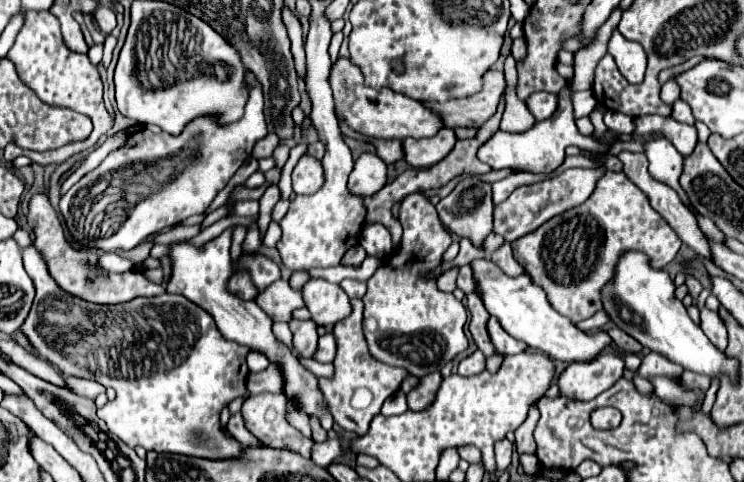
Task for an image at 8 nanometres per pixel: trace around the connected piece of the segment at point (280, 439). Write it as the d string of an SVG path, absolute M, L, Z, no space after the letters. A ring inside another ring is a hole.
M258 394L250 396L242 404L242 418L246 428L264 444L274 448L288 448L306 458L312 454L314 440L292 428L284 420L286 396L282 394Z

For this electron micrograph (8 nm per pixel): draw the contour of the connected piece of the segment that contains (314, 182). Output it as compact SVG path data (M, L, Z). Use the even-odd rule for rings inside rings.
M304 154L294 172L292 172L292 188L296 194L314 194L324 184L322 162L310 154Z

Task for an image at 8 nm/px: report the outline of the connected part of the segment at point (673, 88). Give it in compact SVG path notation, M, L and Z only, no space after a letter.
M672 78L662 86L660 96L662 96L662 102L666 102L666 104L674 104L674 100L678 98L678 86L672 82Z

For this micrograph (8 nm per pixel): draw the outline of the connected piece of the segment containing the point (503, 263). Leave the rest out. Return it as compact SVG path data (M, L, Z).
M504 244L500 250L496 250L496 252L490 256L490 260L492 260L494 264L498 264L498 266L506 272L506 276L522 276L522 274L526 274L524 268L514 260L510 244Z

